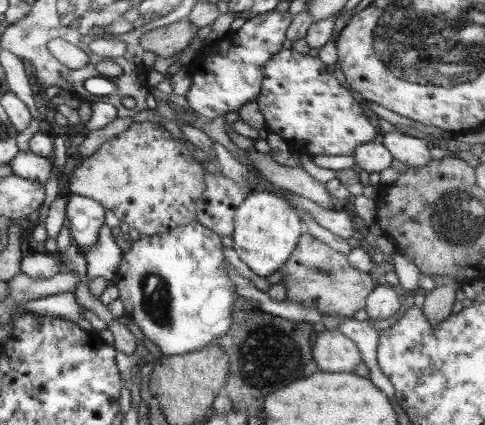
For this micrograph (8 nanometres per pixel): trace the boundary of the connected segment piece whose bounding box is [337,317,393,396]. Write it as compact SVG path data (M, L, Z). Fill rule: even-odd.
M337 317L340 321L337 330L341 331L347 338L352 339L356 343L356 347L360 351L360 360L369 370L369 378L373 382L377 382L377 386L381 390L385 390L385 394L393 396L393 388L391 382L381 372L376 361L376 348L378 345L378 330L373 328L373 325L367 320L357 321L347 317Z

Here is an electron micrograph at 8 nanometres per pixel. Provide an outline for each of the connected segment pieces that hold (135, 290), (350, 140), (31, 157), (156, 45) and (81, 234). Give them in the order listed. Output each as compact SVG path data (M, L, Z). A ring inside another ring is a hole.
M190 222L183 226L177 226L177 228L170 230L168 233L159 233L151 236L140 235L138 240L130 241L129 251L122 254L119 268L116 271L115 278L117 279L114 281L114 284L118 290L118 299L122 302L124 308L124 315L128 316L139 327L143 336L147 337L159 348L161 354L169 356L192 353L194 350L214 342L215 338L225 334L231 328L231 306L233 306L233 302L239 296L236 294L235 286L232 285L232 279L228 278L228 274L224 273L226 262L222 255L222 248L220 235L215 234L199 222Z
M292 48L279 50L264 64L260 94L254 100L263 116L265 129L281 137L291 150L311 156L353 156L359 145L373 141L375 128L367 122L359 104L339 86L331 73L327 74L321 59L297 53Z
M21 150L8 164L8 170L25 181L37 182L44 186L49 178L49 171L55 170L51 166L51 158L35 156L33 152Z
M181 19L173 24L148 30L137 39L138 45L159 58L171 58L188 45L197 31L191 22Z
M71 195L66 197L66 227L78 250L96 244L100 226L104 225L104 207L96 200Z

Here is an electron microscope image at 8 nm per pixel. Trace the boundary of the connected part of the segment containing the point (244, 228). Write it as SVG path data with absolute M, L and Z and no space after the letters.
M251 191L240 203L233 216L234 230L230 235L233 251L253 274L263 278L273 274L288 261L296 249L296 242L304 231L303 222L283 197L269 194L267 191Z

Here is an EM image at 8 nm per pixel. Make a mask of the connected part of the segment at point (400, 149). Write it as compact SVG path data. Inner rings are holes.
M396 131L383 133L378 141L387 149L393 160L403 163L408 168L421 168L427 162L431 162L430 146L419 138Z

